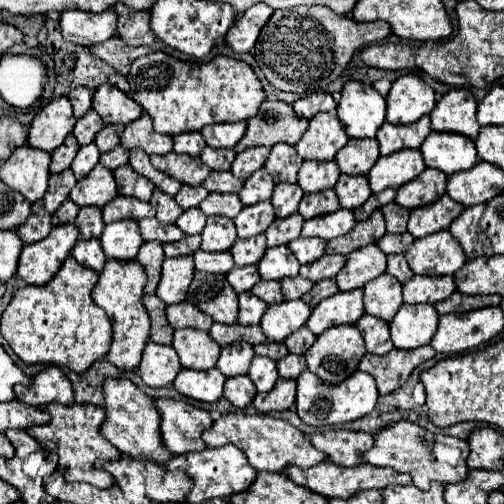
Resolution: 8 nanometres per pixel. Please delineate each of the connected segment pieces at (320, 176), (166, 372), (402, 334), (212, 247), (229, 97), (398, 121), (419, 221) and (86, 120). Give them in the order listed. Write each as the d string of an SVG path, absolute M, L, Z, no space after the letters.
M304 161L298 171L298 185L306 193L332 189L340 177L340 169L334 161Z
M150 341L144 349L138 373L148 387L166 387L176 379L180 369L180 359L170 345L156 345Z
M402 305L396 317L388 323L396 349L410 351L428 345L438 327L438 313L434 307Z
M208 217L202 231L202 251L230 251L236 241L234 221L228 217Z
M158 51L136 59L126 79L130 83L128 95L152 117L154 131L162 135L202 131L212 123L246 121L256 115L266 97L252 67L224 55L208 63L190 63Z
M416 75L398 77L386 95L386 121L394 125L406 125L418 121L422 115L430 115L436 97L430 85Z
M448 195L440 197L438 201L412 209L410 221L408 221L408 231L412 237L420 239L424 235L438 233L442 229L448 229L450 223L464 211L464 205L452 201Z
M90 109L84 117L80 117L80 119L76 121L74 137L78 139L80 145L90 145L90 143L94 141L96 133L98 133L102 127L104 127L104 123L102 123L100 115L98 115L94 109Z

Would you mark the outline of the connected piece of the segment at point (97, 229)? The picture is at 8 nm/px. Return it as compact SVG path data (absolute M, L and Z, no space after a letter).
M82 207L78 217L76 217L76 227L80 231L80 239L100 237L102 229L104 229L102 209L98 209L98 207Z

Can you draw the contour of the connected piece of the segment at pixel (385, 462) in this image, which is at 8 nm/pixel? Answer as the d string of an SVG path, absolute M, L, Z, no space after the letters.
M400 421L374 435L374 447L364 453L364 461L376 467L392 467L400 473L408 473L412 475L412 483L418 489L428 491L432 481L438 481L442 485L464 481L470 471L466 465L468 453L470 453L470 447L468 447L468 441L464 439L434 435L416 423Z

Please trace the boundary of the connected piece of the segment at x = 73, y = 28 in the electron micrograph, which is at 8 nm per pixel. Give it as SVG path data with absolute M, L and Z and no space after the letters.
M66 9L60 13L60 31L68 43L92 47L116 35L116 13L114 9L104 13Z

